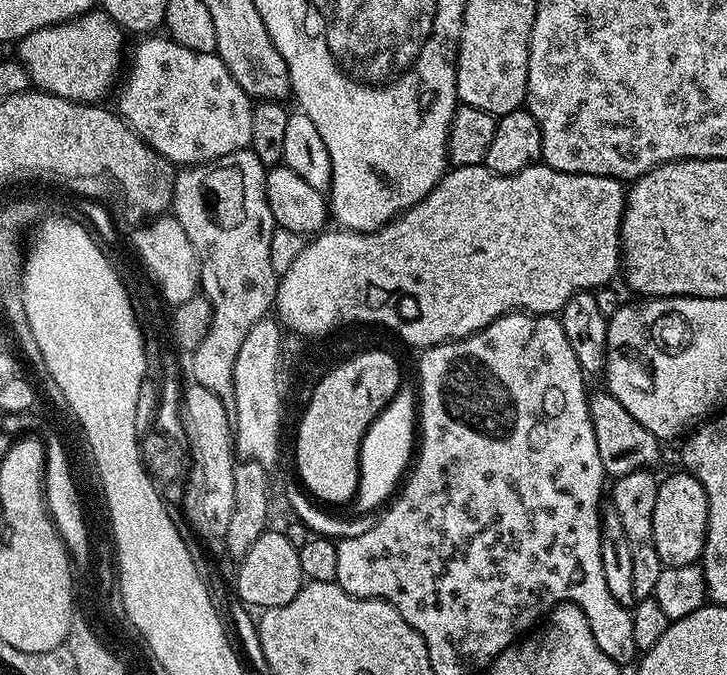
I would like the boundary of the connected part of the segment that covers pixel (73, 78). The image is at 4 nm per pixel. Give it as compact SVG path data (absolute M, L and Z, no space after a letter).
M103 10L84 12L73 20L67 20L54 26L46 26L42 30L34 30L32 34L19 41L18 59L28 71L28 79L39 91L52 92L67 100L77 102L96 102L108 92L112 83L117 83L122 72L120 51L124 48L125 33L107 16Z

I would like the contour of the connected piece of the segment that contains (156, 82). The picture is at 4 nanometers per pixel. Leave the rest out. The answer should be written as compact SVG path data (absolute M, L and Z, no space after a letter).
M148 34L132 48L132 61L127 61L126 75L119 85L120 97L114 103L115 111L145 140L158 154L177 166L207 164L210 160L221 160L231 152L249 147L250 114L254 103L234 82L230 70L221 62L215 52L186 50L164 34Z

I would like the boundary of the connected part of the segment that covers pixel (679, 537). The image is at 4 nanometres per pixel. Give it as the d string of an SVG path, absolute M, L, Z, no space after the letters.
M677 470L669 480L660 480L658 502L654 502L654 542L658 558L666 566L697 563L704 555L704 534L708 531L708 499L702 482Z

